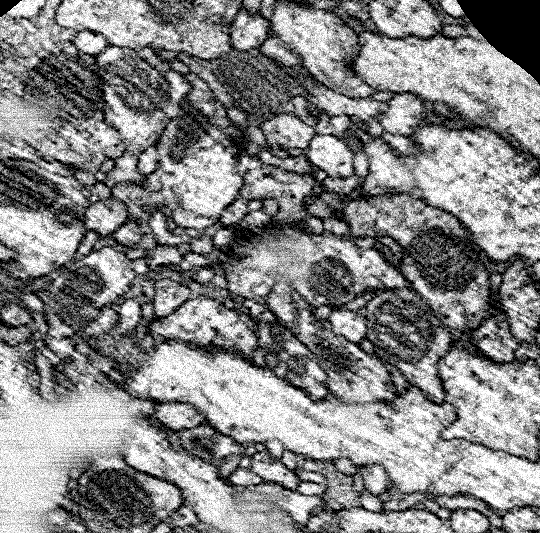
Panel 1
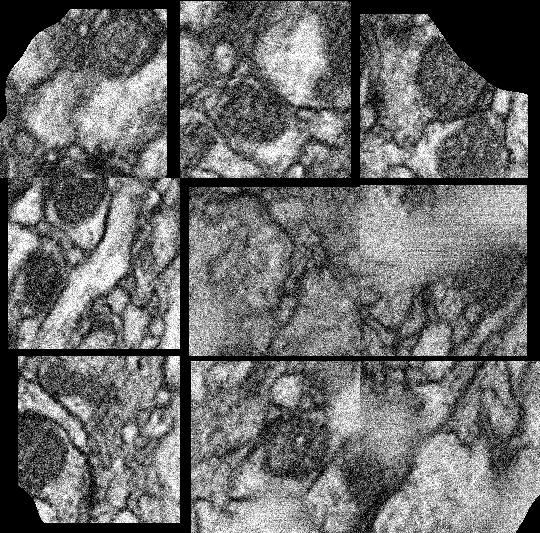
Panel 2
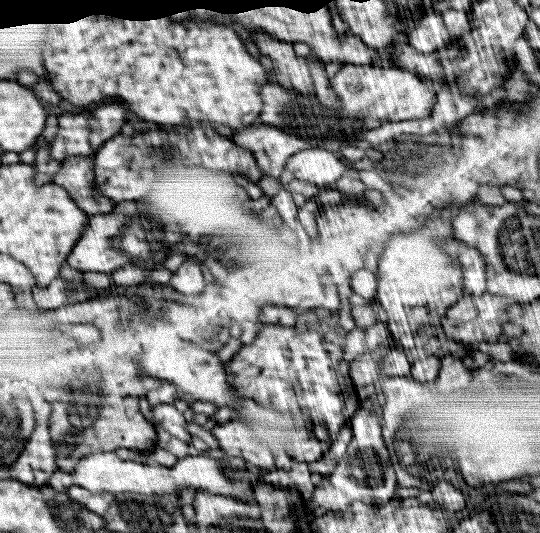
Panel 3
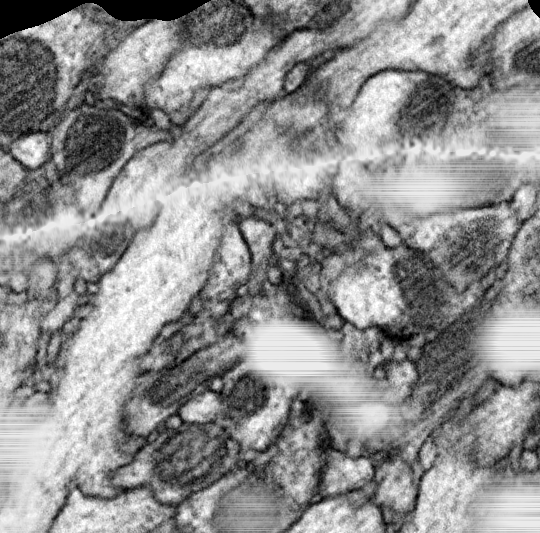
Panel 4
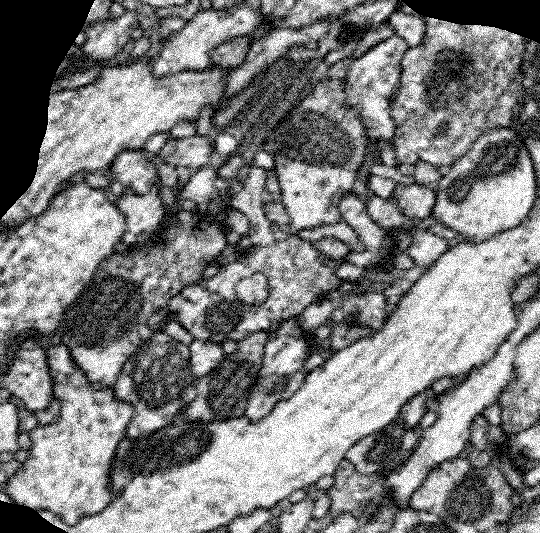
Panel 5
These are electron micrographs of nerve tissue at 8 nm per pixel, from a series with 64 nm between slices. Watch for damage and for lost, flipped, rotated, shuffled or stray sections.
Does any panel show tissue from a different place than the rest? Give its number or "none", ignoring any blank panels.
none

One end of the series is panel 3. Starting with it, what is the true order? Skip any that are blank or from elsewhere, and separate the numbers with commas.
3, 2, 1, 4, 5

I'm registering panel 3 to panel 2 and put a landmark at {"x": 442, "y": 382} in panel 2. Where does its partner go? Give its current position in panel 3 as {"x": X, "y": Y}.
{"x": 296, "y": 147}

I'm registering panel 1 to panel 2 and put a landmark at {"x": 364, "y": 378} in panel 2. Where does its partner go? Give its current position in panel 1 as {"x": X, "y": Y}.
{"x": 349, "y": 242}

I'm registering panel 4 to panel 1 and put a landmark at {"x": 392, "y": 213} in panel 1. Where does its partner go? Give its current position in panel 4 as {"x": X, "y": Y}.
{"x": 298, "y": 471}

